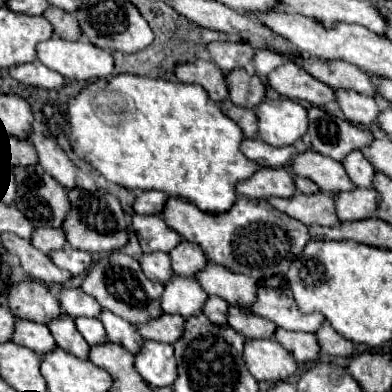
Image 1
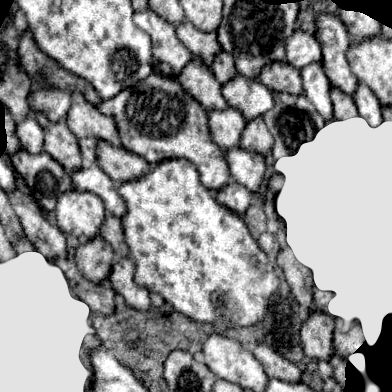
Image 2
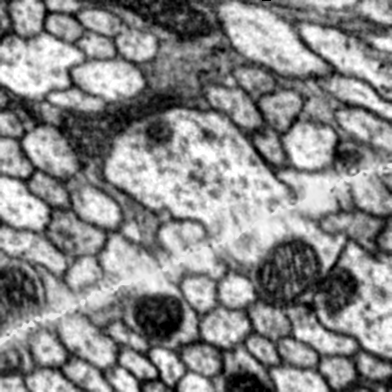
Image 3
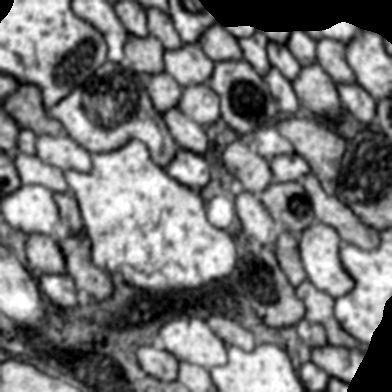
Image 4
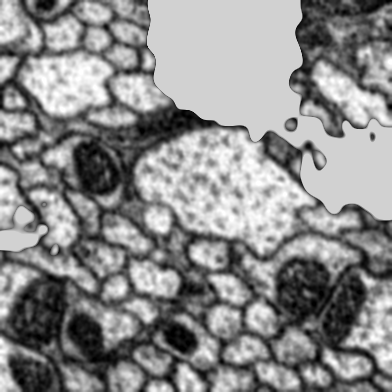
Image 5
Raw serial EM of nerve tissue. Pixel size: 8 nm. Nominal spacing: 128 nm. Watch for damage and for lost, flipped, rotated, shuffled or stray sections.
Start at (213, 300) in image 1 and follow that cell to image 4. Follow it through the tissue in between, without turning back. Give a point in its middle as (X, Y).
(160, 25)

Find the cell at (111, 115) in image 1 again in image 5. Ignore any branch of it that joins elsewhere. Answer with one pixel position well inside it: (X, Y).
(219, 181)

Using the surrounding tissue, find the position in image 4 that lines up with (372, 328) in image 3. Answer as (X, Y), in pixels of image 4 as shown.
(60, 25)

